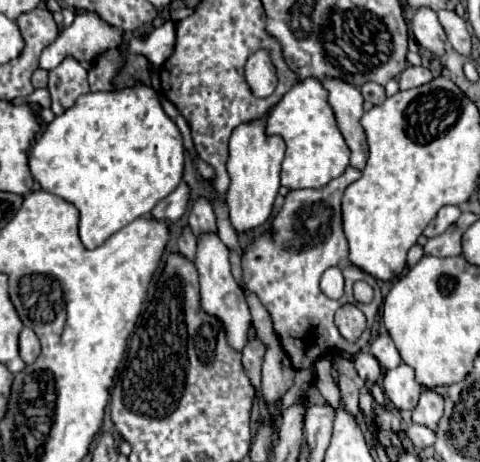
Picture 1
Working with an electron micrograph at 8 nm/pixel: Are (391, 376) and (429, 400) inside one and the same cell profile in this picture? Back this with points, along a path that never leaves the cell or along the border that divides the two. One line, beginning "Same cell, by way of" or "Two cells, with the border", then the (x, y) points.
Two cells, with the border (409, 413), (418, 405), (420, 394), (422, 394), (422, 392), (425, 389)

